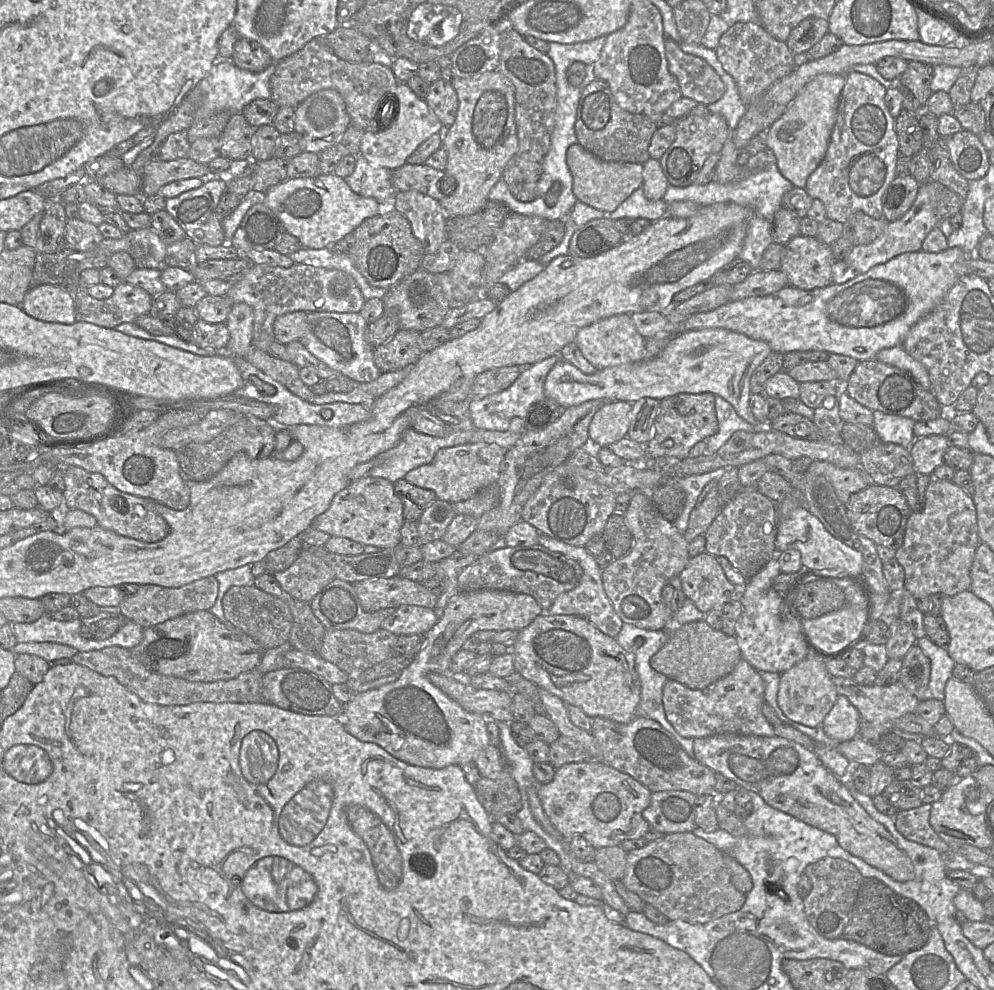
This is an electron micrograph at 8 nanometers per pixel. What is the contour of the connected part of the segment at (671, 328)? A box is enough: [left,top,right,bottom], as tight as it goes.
[631,248,975,362]

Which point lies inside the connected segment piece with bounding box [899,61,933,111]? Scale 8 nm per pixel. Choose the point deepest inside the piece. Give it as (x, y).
(917, 77)

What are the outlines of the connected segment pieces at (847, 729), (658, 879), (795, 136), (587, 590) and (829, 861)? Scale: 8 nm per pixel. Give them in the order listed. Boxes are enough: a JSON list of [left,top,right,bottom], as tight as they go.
[[821,695,861,743],[620,832,746,924],[765,74,845,188],[539,535,624,638],[803,857,864,940]]

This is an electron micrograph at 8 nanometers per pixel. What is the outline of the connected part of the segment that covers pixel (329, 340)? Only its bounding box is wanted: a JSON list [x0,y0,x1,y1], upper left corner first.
[299,312,382,383]

